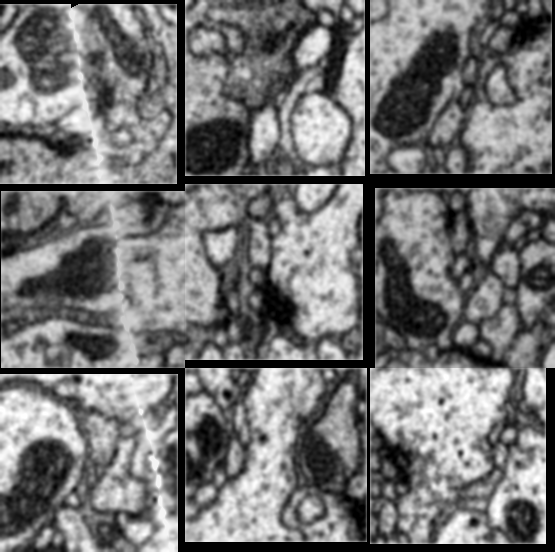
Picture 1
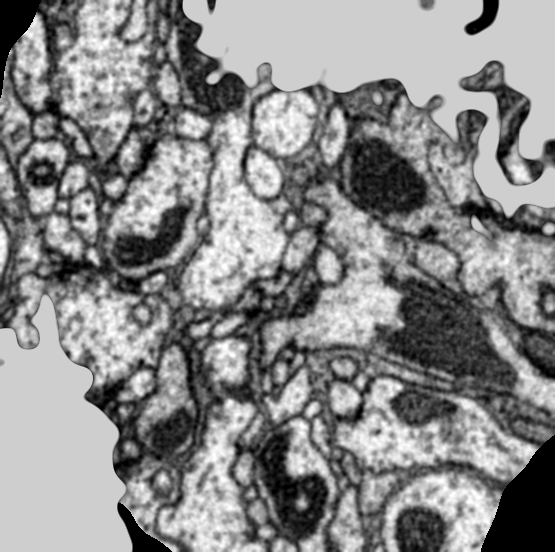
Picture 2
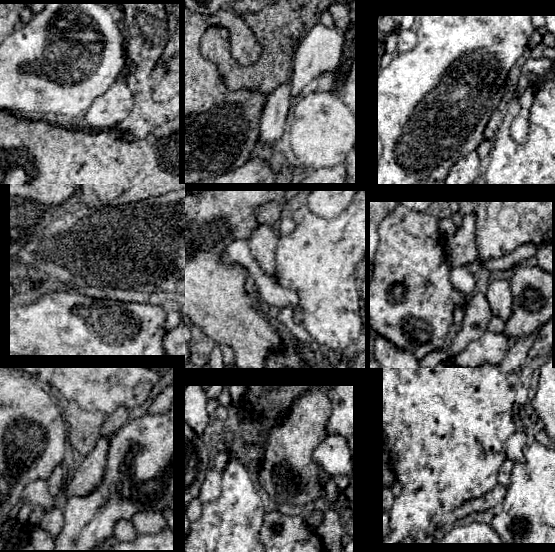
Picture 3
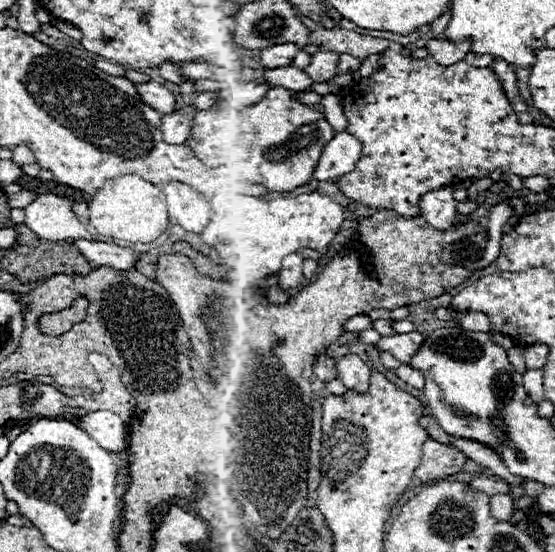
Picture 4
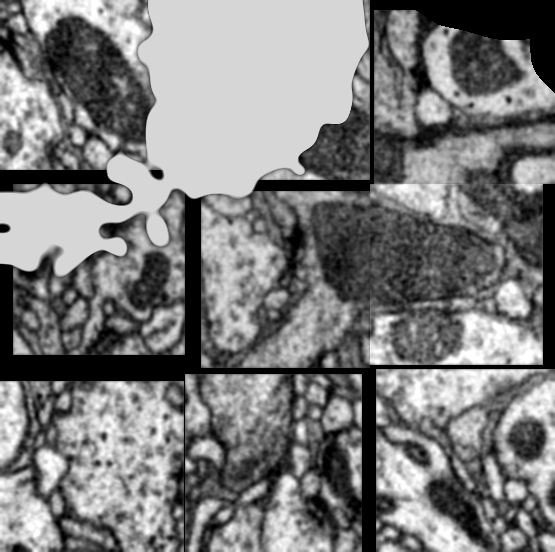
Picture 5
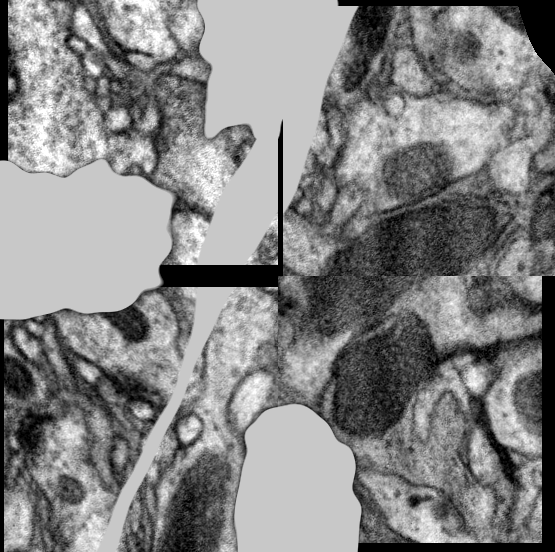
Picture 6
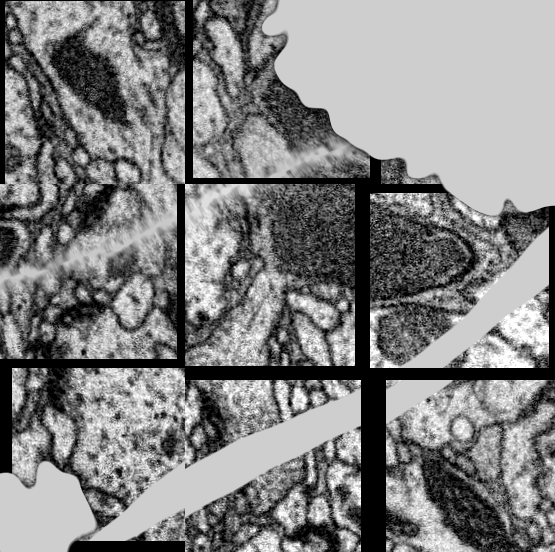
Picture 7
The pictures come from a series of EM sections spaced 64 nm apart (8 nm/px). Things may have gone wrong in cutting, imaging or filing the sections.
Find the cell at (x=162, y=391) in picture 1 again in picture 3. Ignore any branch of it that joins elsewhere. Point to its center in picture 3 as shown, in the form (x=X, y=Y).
(x=180, y=343)

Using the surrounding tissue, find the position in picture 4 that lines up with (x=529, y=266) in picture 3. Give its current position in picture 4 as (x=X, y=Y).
(x=237, y=30)

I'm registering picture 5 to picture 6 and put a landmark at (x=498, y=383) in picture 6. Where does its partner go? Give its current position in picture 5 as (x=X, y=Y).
(x=447, y=96)

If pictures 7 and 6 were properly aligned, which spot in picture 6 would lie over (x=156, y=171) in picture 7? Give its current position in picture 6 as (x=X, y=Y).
(x=218, y=415)

